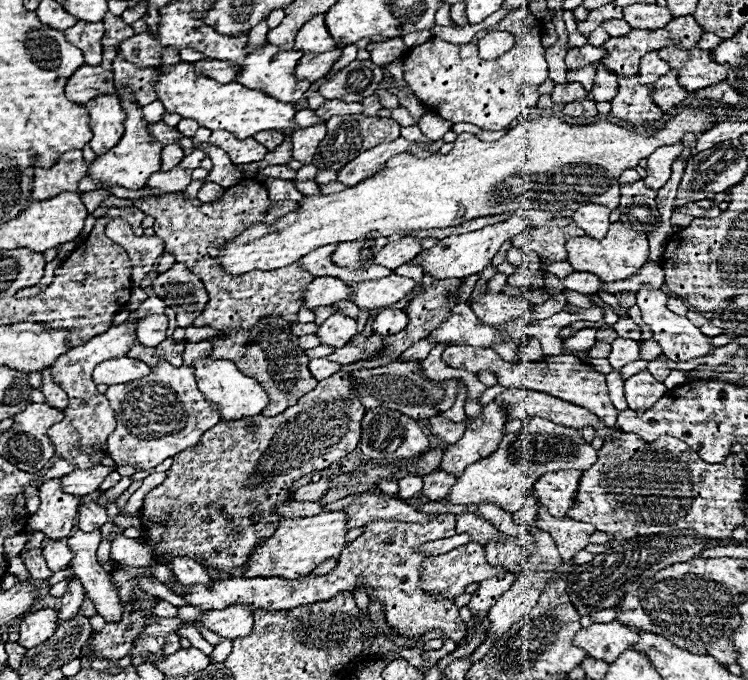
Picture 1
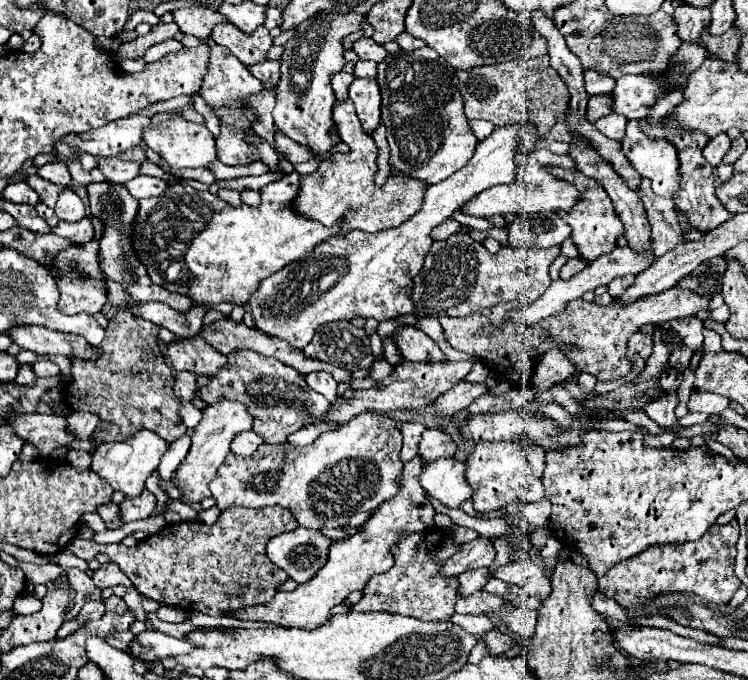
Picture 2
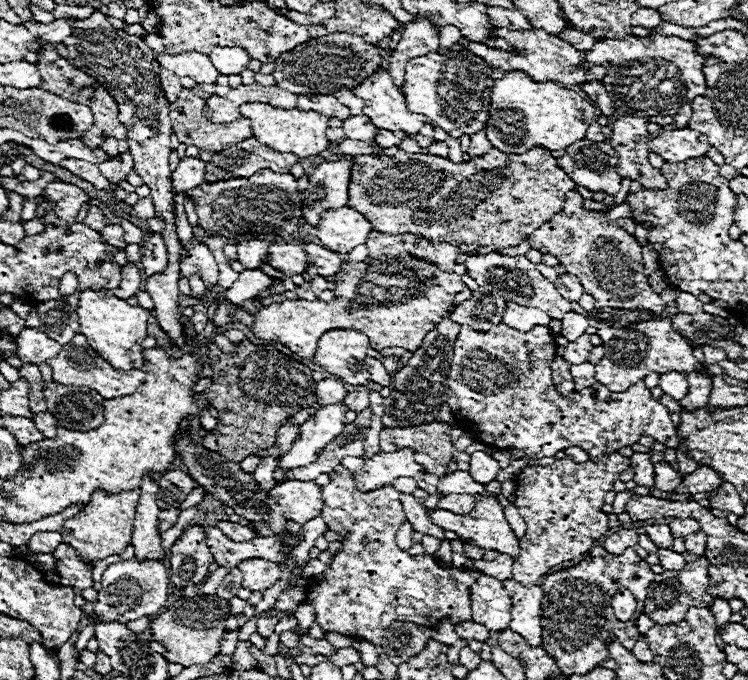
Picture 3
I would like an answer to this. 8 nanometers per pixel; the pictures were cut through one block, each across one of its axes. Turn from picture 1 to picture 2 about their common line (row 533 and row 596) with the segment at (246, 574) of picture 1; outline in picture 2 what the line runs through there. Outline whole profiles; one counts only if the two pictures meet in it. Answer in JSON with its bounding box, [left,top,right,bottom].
[234,456,436,630]

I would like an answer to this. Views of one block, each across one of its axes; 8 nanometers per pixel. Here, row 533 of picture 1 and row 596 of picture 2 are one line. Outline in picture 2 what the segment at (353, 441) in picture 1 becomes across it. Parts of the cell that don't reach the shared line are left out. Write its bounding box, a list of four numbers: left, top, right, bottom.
[68,506,298,616]

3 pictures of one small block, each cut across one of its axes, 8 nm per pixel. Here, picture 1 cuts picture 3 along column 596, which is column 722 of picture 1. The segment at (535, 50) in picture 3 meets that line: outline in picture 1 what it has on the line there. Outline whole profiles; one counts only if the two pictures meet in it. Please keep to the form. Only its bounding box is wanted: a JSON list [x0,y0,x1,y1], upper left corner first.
[658,46,728,92]

